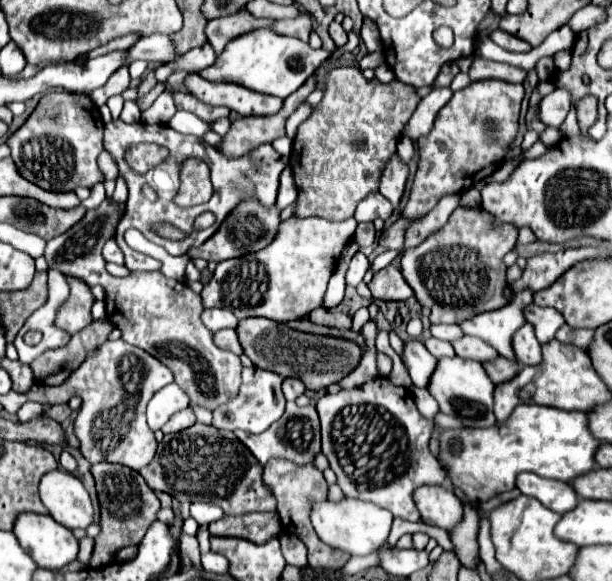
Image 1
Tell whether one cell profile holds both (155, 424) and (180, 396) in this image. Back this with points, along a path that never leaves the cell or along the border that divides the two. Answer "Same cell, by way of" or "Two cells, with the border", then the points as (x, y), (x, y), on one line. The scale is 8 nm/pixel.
Same cell, by way of (163, 408)

